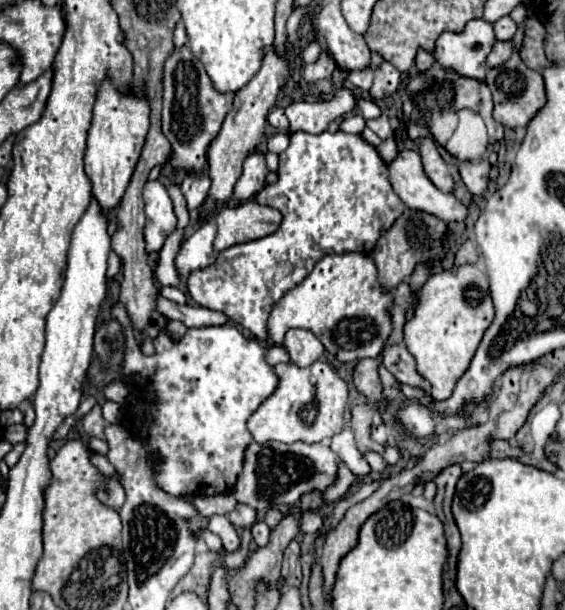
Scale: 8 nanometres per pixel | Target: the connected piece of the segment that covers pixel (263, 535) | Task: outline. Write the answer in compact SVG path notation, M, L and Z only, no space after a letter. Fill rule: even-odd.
M256 522L252 526L252 536L254 536L254 542L258 546L268 546L268 542L270 542L270 528L266 526L266 522Z

